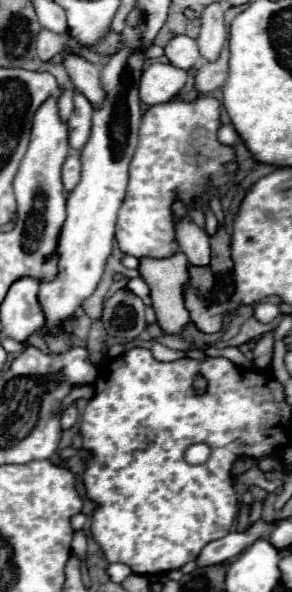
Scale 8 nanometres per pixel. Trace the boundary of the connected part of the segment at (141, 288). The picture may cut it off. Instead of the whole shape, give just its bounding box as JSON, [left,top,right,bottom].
[126,277,151,306]

